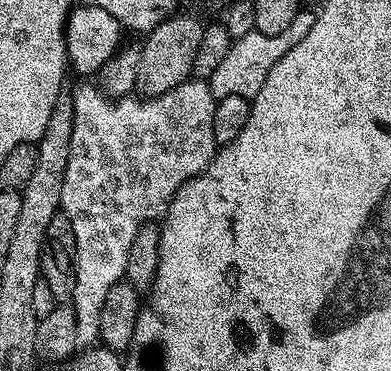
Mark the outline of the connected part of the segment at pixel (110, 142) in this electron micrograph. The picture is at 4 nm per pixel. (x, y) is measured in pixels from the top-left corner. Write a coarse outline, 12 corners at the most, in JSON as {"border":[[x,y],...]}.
{"border":[[70,94],[76,343],[142,225],[207,169],[216,97]]}

